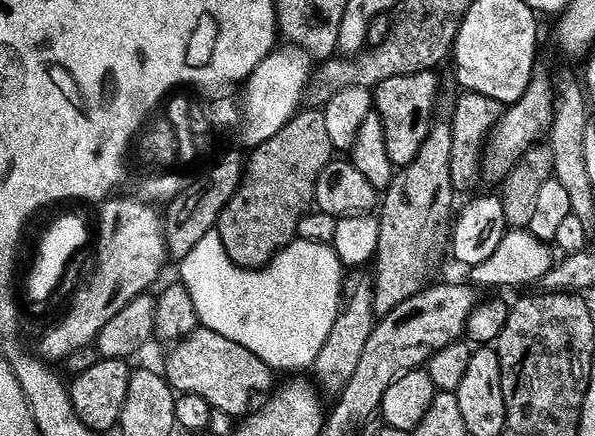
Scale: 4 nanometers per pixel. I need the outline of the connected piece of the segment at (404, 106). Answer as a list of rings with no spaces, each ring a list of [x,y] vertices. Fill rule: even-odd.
[[[434,71],[404,73],[404,77],[388,77],[372,89],[372,109],[384,125],[384,145],[388,148],[388,161],[394,168],[408,165],[424,145],[430,124],[435,122],[434,106],[438,103],[438,79]]]

